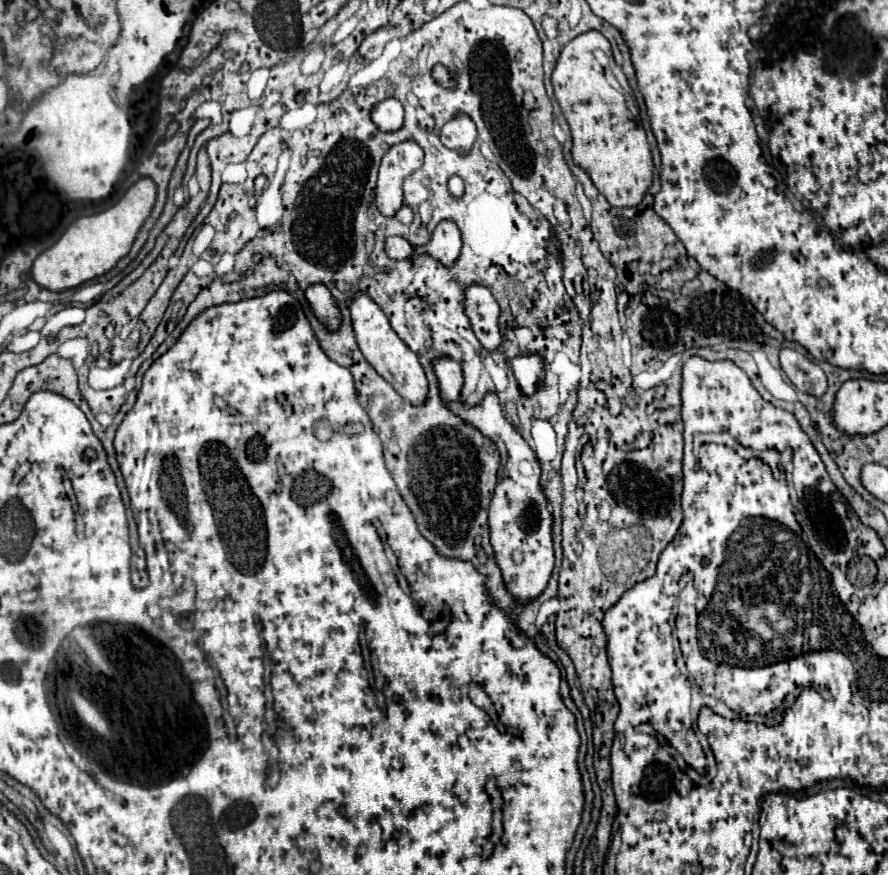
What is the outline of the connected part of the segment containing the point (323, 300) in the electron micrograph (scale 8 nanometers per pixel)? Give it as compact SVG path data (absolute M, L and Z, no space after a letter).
M322 284L308 288L306 298L318 316L318 320L328 320L328 324L336 324L336 304L332 304L332 294Z

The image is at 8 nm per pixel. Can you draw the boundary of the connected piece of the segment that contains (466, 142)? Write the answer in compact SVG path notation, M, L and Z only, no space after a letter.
M458 112L448 122L448 148L458 152L470 152L474 140L476 140L476 126L472 118L464 112Z

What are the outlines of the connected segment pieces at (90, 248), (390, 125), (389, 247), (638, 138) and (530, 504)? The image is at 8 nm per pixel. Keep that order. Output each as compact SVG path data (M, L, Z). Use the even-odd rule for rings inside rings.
M140 178L132 188L128 188L122 200L114 204L112 208L100 214L82 216L76 222L72 222L68 230L64 232L64 236L54 246L44 250L34 260L32 278L42 288L60 292L60 290L76 288L82 282L88 282L96 276L106 274L110 268L114 268L114 264L120 258L124 258L130 252L138 230L142 228L142 224L152 212L154 202L156 202L156 184L148 178Z
M386 98L384 102L380 102L378 106L374 106L372 110L372 120L376 122L376 126L384 132L392 132L402 128L404 122L404 108L402 102L396 98Z
M388 236L384 242L384 250L386 250L386 256L392 260L402 260L412 254L410 242L402 236Z
M596 30L576 36L562 48L552 72L554 96L572 130L574 162L590 174L594 186L612 206L638 206L654 176L650 144L646 140L644 128L632 120L634 114L628 108L626 96L606 82L604 68L592 56L594 50L602 50L608 58L612 58L606 38Z
M438 358L434 362L434 372L440 382L442 398L468 420L468 424L480 428L484 436L492 438L500 448L502 470L498 472L496 492L490 502L490 540L496 554L496 562L504 572L504 582L512 596L520 602L534 600L546 588L548 578L554 568L554 546L552 546L552 512L548 508L548 498L540 484L542 468L528 446L528 442L516 432L516 428L504 418L502 406L496 394L486 394L484 402L478 406L460 404L458 396L462 390L462 368L450 358Z

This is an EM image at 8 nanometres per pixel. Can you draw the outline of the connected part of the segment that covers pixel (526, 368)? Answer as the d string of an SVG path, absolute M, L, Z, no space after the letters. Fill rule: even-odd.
M528 354L528 356L518 356L514 360L508 360L508 366L514 370L522 394L526 396L534 394L536 384L544 374L544 368L542 368L544 360L538 354Z

